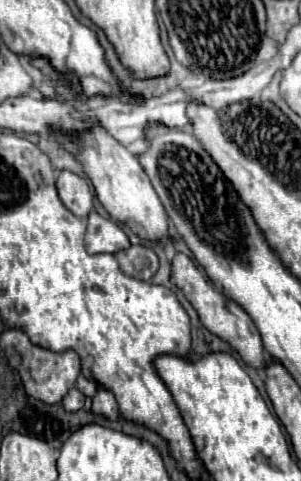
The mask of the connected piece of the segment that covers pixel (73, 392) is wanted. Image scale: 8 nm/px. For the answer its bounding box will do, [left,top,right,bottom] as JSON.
[62,387,84,411]

